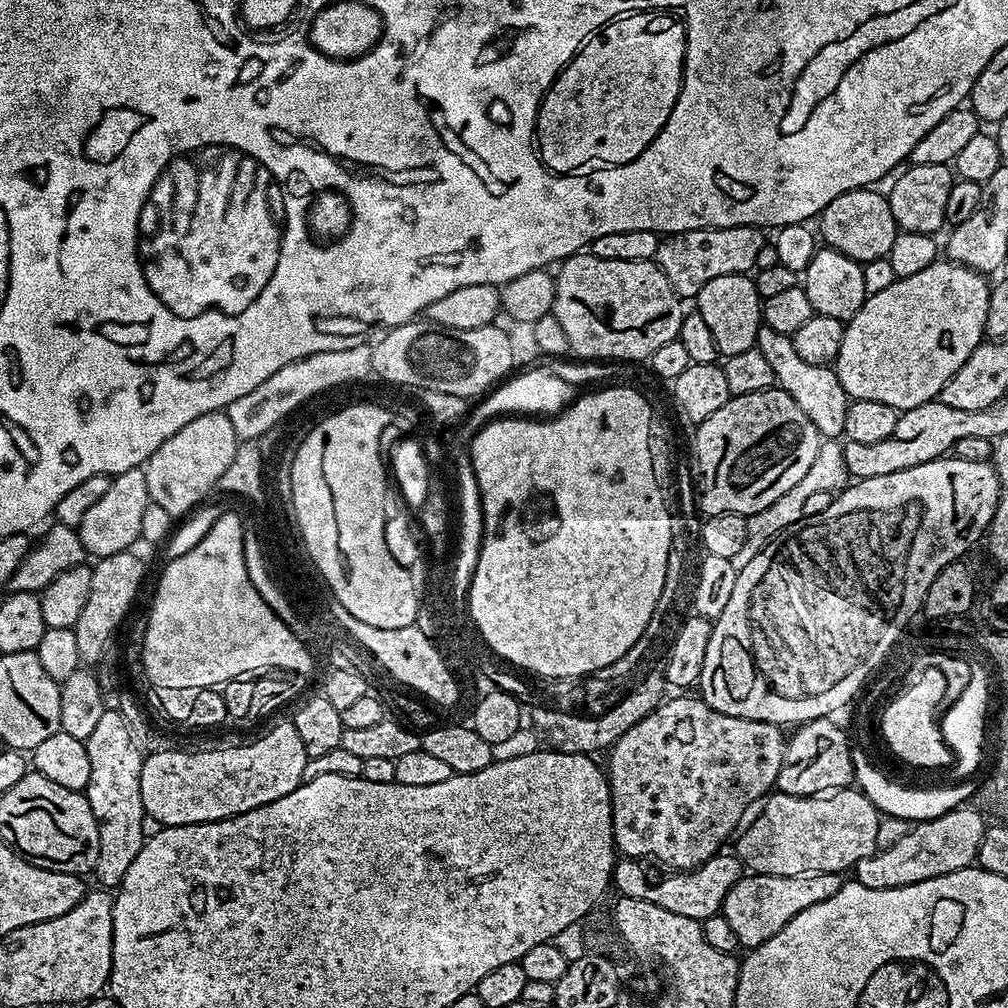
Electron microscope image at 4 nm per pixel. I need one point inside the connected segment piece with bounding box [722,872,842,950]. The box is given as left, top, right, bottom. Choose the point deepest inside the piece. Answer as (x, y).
(758, 906)

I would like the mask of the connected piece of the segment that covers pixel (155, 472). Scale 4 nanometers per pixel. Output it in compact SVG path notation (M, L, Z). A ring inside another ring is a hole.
M227 411L202 414L202 418L186 422L186 426L182 426L182 430L174 434L174 438L166 438L166 442L162 442L162 446L158 446L158 450L154 450L154 454L150 454L148 461L142 465L149 501L162 506L162 510L166 510L173 518L180 518L183 512L188 512L195 504L202 503L211 488L213 490L217 487L219 478L229 469L230 462L234 459L237 445L238 439Z

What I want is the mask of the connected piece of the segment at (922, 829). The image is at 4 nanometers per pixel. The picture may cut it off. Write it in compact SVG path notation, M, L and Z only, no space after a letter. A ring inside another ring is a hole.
M961 806L942 814L933 820L922 820L911 825L909 832L904 832L889 848L881 847L874 854L862 858L854 869L855 883L870 886L870 890L886 890L898 886L910 886L914 882L926 882L930 878L938 878L942 874L960 872L963 868L970 868L976 864L978 846L984 837L986 821L981 813L972 806Z

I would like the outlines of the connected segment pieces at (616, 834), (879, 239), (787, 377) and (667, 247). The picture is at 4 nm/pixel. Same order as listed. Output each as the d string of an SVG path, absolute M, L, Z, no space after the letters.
M676 694L676 697L665 699L649 716L642 718L626 734L617 738L607 753L608 764L606 763L606 775L610 786L610 798L612 799L612 837L616 843L615 849L621 857L647 862L647 860L657 860L660 864L669 864L667 867L672 870L687 870L697 868L702 862L706 862L717 852L721 851L723 840L731 841L734 833L741 827L740 819L744 816L744 811L752 803L763 801L776 788L778 770L782 766L782 754L786 736L781 725L762 722L761 720L747 720L746 718L734 718L714 710L699 695Z
M866 187L838 194L838 198L826 205L818 217L819 239L827 247L848 255L862 265L874 258L887 256L898 231L887 195L876 191L880 190Z
M763 326L756 335L755 347L770 362L778 387L790 394L790 398L794 398L798 406L802 406L802 414L806 414L806 418L814 422L821 438L843 437L850 397L846 390L842 390L842 382L838 382L835 367L827 364L810 366L810 362L804 361L798 350L794 350L794 342L790 336L778 334L778 330L770 330Z
M750 226L733 228L699 228L685 232L673 232L660 241L654 263L666 274L666 282L681 298L695 298L714 278L748 274L756 268L758 254L766 242L761 229Z

